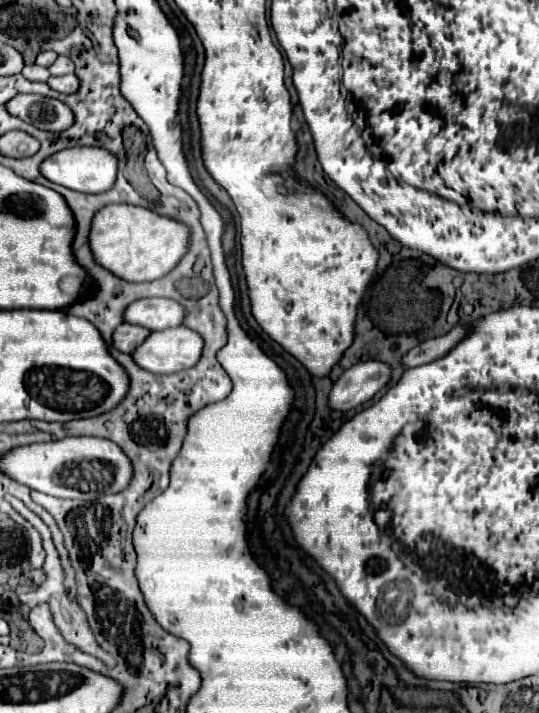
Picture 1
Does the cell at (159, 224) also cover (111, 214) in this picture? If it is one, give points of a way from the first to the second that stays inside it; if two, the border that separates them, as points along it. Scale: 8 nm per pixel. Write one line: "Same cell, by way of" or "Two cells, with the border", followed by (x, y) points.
Same cell, by way of (135, 226)

